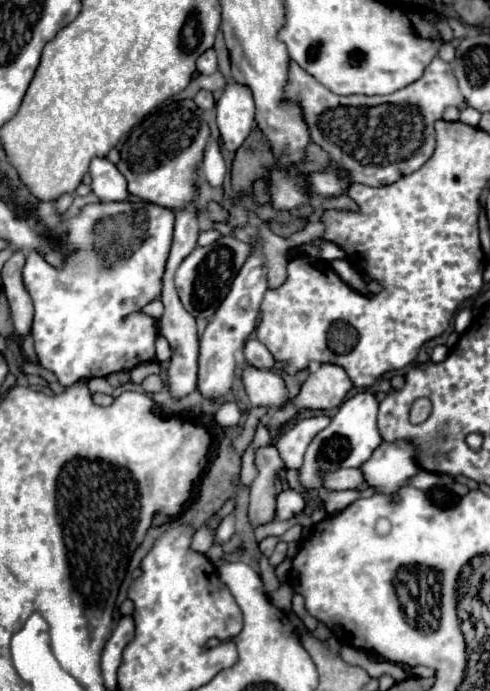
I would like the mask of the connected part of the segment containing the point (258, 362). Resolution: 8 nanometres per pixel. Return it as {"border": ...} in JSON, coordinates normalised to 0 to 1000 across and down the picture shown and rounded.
{"border":[[[522,489],[502,492],[502,498],[498,498],[498,518],[522,533],[555,533],[559,530],[559,518],[551,515],[547,504],[539,498],[531,498]]]}

